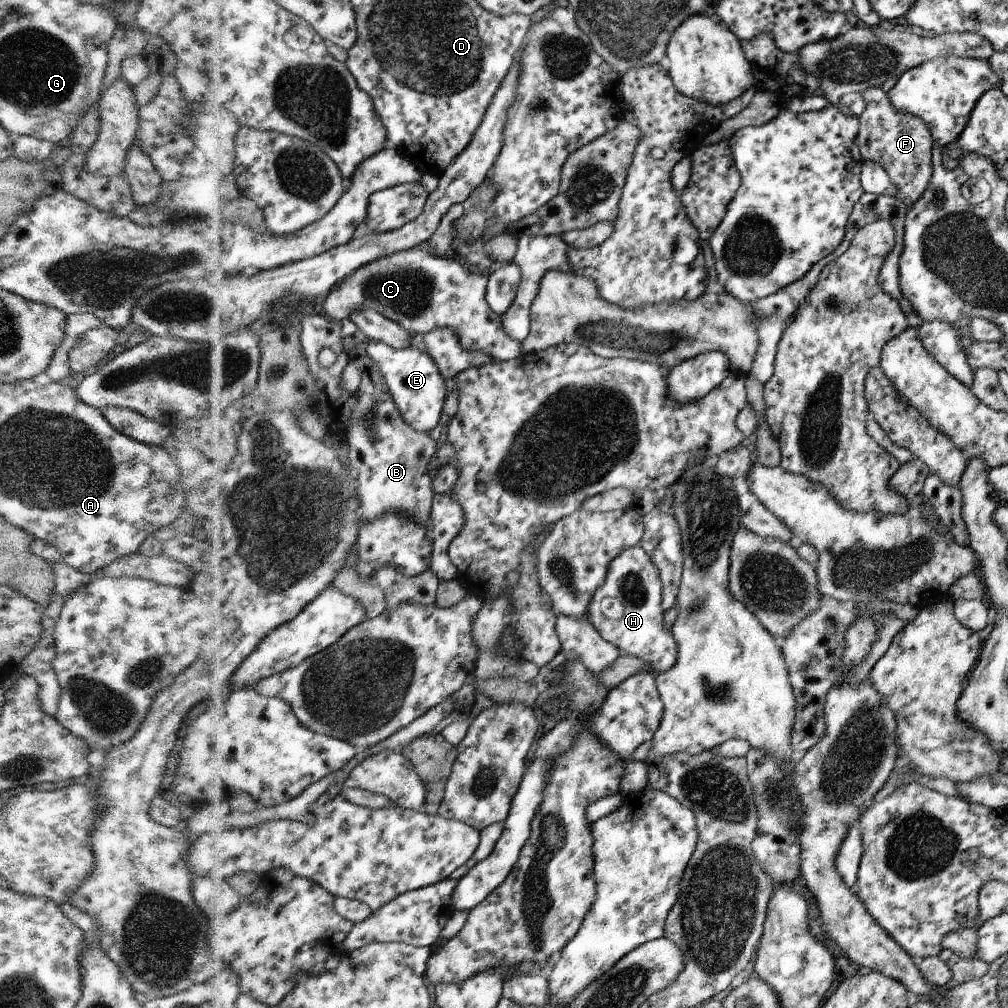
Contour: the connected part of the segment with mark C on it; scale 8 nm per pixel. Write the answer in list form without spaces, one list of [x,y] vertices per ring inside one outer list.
[[[418,245],[359,268],[332,290],[324,302],[323,312],[331,318],[341,321],[351,320],[352,314],[356,310],[370,308],[370,310],[381,312],[394,322],[399,322],[420,338],[439,328],[452,328],[460,336],[460,346],[466,352],[484,352],[496,361],[514,360],[522,355],[522,341],[513,340],[508,336],[502,326],[500,314],[496,313],[487,303],[487,286],[490,279],[491,271],[489,270],[471,272],[455,258],[438,255],[435,251],[426,250]]]

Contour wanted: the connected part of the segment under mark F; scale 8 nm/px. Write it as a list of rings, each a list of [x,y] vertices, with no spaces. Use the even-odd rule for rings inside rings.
[[[880,86],[864,90],[862,98],[866,106],[859,116],[860,156],[866,162],[880,164],[898,190],[894,198],[910,206],[924,194],[932,178],[931,150],[934,140],[931,130],[922,118],[898,112],[888,92],[884,92]]]

